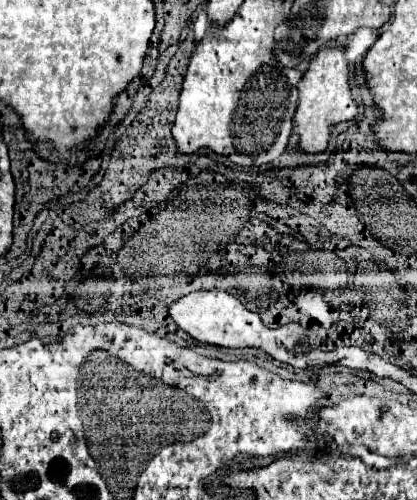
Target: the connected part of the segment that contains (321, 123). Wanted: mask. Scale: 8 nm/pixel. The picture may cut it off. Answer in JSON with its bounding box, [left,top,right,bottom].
[293,46,357,154]

